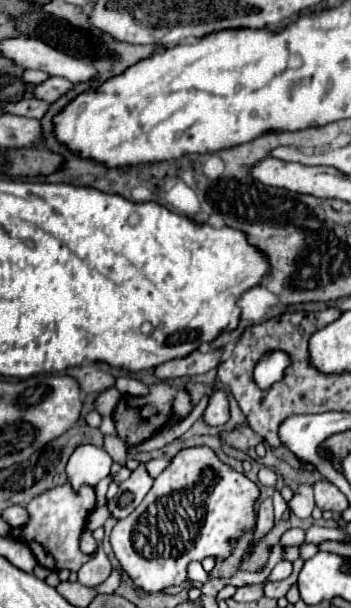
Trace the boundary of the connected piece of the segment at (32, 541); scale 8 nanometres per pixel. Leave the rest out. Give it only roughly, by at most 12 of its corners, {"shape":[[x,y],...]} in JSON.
{"shape":[[94,489],[34,497],[16,529],[40,565],[78,571]]}

